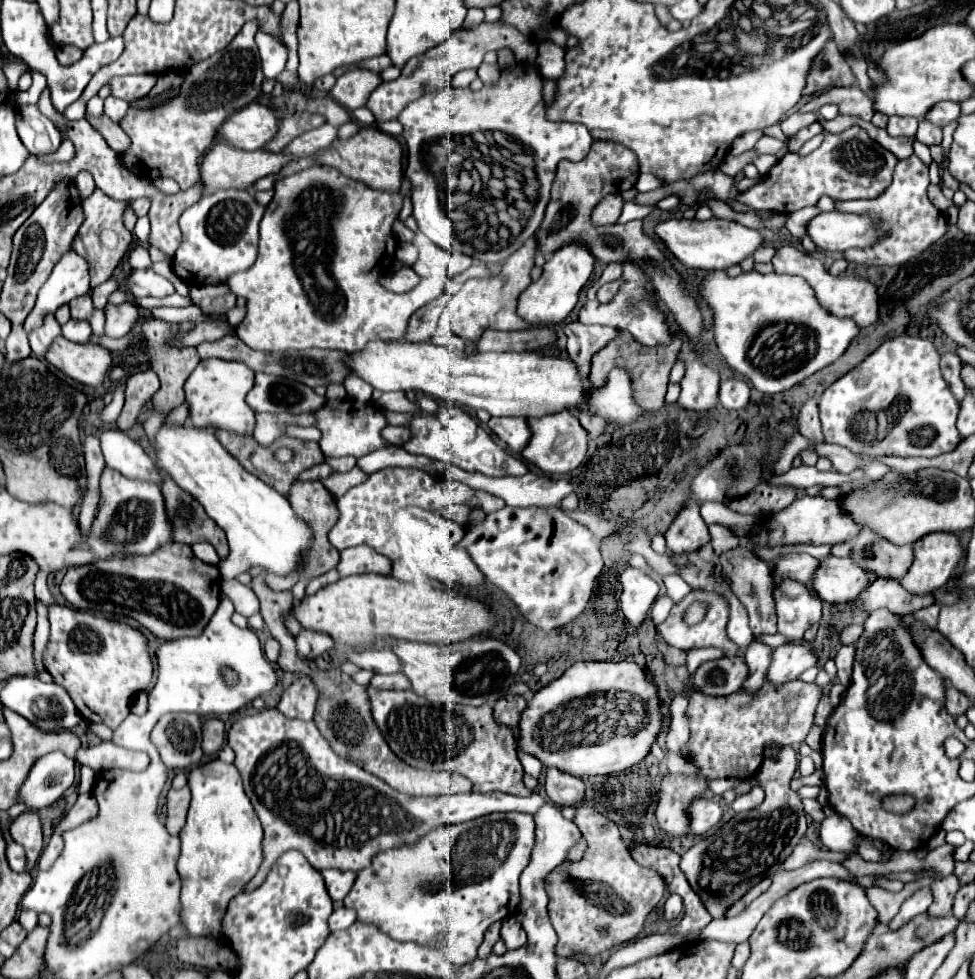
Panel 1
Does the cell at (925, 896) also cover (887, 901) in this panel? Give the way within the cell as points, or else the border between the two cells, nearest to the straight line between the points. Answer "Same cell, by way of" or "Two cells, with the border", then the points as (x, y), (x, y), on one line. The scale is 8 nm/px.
Two cells, with the border (887, 929), (891, 920), (898, 914), (902, 901), (911, 897), (917, 890), (930, 887)

